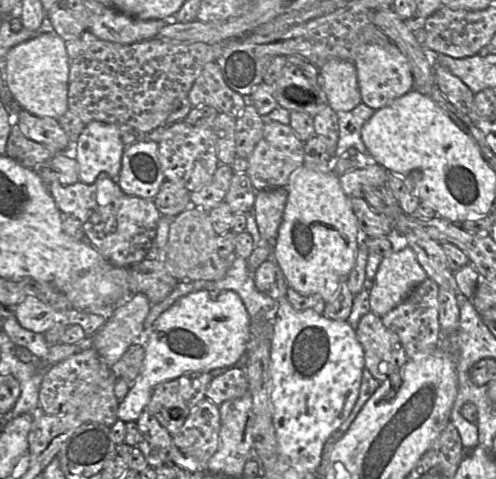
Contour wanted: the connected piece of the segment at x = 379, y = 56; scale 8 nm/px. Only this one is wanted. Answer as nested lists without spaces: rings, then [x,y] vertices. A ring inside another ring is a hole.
[[[394,43],[380,46],[368,44],[353,62],[357,72],[361,101],[378,110],[414,88],[414,79],[407,58]]]

